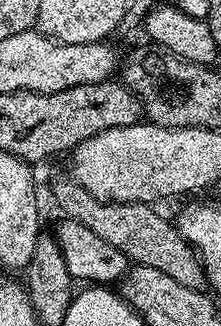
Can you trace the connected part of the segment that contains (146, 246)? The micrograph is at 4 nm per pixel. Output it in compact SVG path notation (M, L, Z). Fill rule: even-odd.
M71 180L54 183L52 194L67 217L78 220L78 224L86 224L90 232L114 244L114 248L118 248L118 252L125 254L133 263L158 268L158 272L166 272L166 276L178 280L178 284L186 284L186 288L191 290L205 289L204 265L200 263L199 254L175 225L156 211L159 209L155 205L146 202L103 202Z

